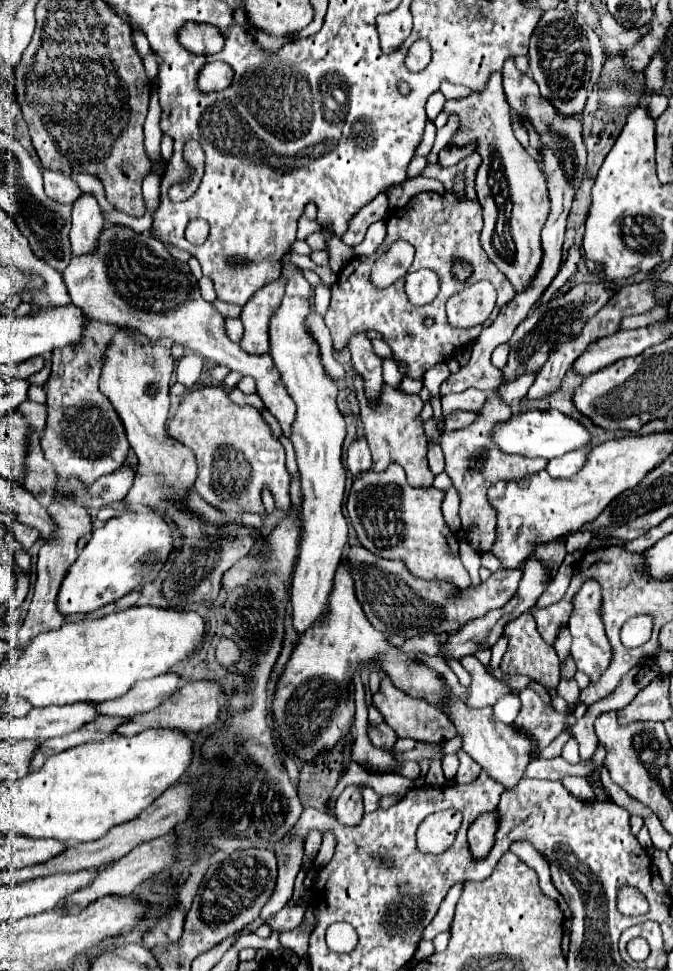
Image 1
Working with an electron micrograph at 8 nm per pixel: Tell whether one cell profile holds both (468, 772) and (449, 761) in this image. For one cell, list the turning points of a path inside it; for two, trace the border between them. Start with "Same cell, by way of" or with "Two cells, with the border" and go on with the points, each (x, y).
Two cells, with the border (454, 782), (459, 768), (459, 760), (457, 754)

